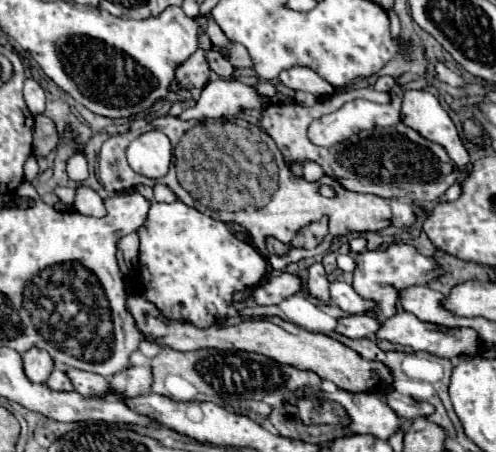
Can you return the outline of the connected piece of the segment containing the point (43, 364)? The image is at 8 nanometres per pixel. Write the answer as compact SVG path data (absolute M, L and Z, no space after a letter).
M31 348L23 354L23 370L31 382L43 384L43 382L47 382L49 374L53 370L53 360L49 358L47 350Z

